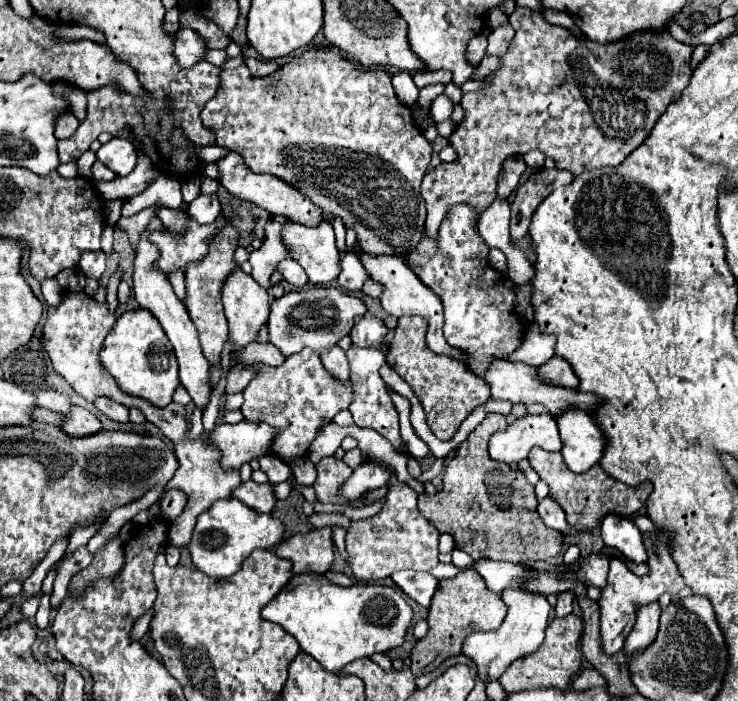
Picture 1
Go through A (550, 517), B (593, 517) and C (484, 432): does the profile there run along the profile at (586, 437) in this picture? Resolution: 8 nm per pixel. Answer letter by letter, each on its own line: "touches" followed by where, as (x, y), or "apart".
A: apart
B: touches (574, 470)
C: apart

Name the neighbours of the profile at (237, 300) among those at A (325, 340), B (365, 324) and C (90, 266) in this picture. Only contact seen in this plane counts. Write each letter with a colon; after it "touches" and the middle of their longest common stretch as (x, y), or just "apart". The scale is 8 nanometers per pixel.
A: touches (269, 313)
B: apart
C: apart

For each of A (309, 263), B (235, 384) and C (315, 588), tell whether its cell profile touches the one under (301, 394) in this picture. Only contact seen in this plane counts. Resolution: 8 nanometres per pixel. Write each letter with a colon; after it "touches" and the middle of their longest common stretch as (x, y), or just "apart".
A: apart
B: touches (251, 377)
C: apart

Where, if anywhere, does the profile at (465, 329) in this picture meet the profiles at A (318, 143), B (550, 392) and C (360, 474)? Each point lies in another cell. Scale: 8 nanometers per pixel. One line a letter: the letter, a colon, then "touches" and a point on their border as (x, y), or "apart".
A: touches (415, 247)
B: touches (489, 362)
C: apart

